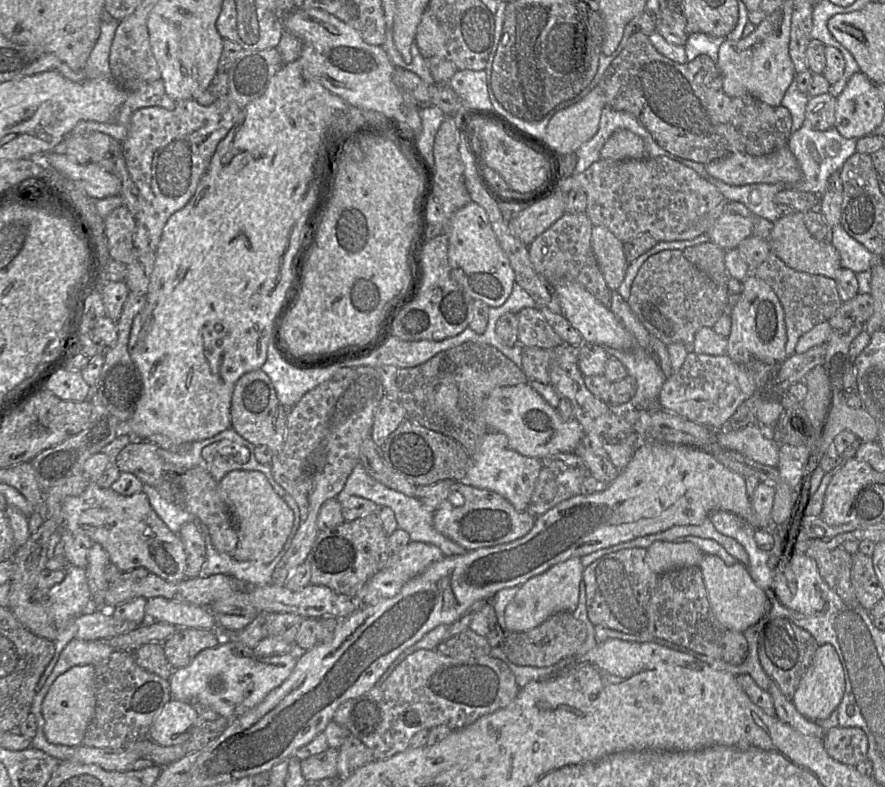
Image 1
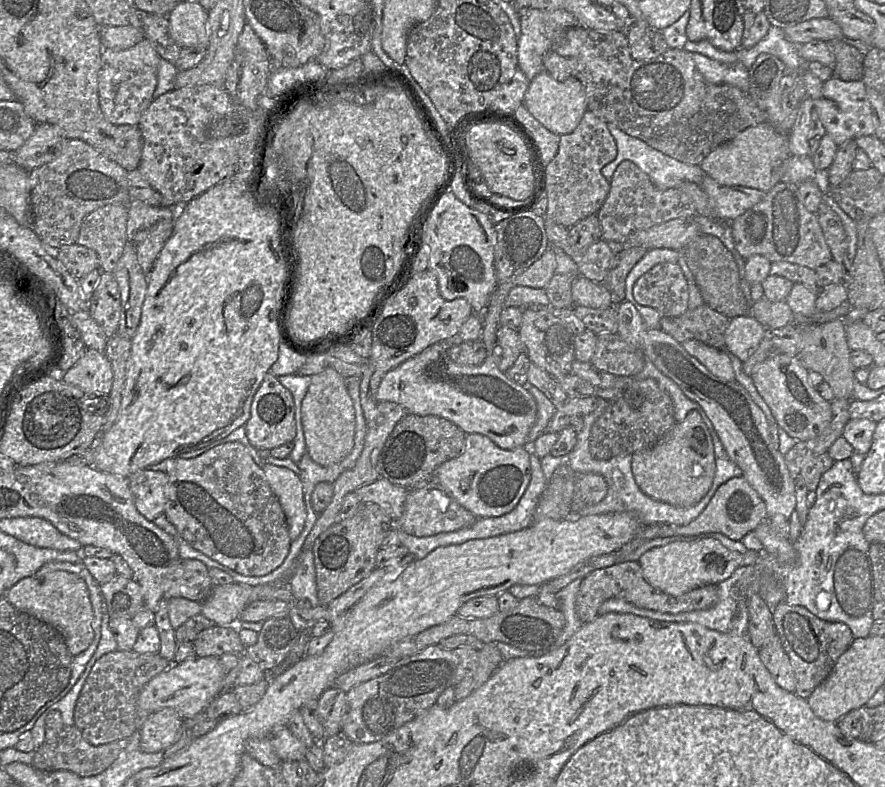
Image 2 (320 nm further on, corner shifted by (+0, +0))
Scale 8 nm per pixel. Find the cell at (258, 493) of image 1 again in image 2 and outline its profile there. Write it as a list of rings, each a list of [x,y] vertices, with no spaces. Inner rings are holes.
[[[262,466],[272,492],[284,511],[291,541],[302,532],[306,520],[303,486],[300,476],[285,467]]]

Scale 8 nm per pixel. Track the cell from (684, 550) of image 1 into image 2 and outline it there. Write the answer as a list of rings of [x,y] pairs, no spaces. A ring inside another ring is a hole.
[[[702,538],[652,548],[641,556],[639,564],[643,577],[650,585],[666,594],[681,596],[701,586],[717,585],[729,578],[737,568],[755,564],[758,558],[757,551],[731,551],[714,538]]]

